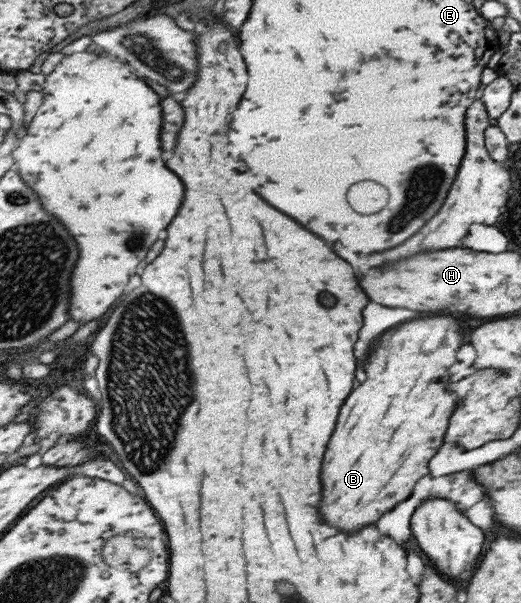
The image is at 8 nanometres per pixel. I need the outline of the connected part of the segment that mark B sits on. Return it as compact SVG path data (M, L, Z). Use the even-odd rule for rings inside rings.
M433 314L405 322L395 330L383 332L373 344L363 362L365 380L351 390L339 408L335 430L323 454L319 472L323 504L319 508L319 514L323 514L327 526L333 526L347 534L373 524L379 514L391 510L397 502L407 498L415 482L427 474L427 462L441 446L447 422L455 406L453 393L447 390L447 368L455 362L455 352L459 346L459 320L451 314Z

